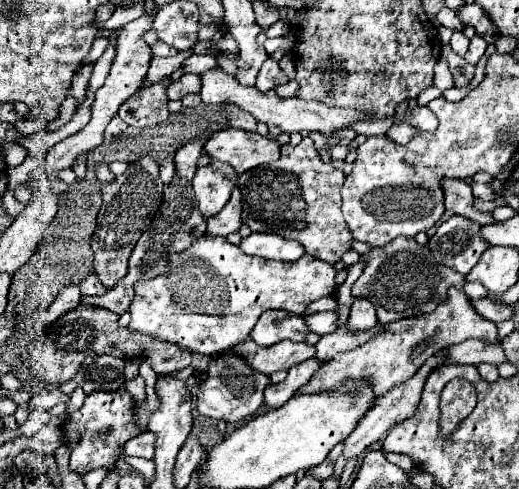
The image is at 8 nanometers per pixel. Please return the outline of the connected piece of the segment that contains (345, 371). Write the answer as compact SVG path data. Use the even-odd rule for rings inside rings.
M451 288L451 290L447 290L447 298L443 302L439 302L439 308L435 308L431 314L421 314L419 318L395 320L395 322L387 324L385 330L379 332L375 338L367 340L363 346L333 356L333 360L325 362L315 372L315 376L309 380L309 384L305 384L299 392L301 394L315 394L315 392L323 392L329 388L331 390L337 388L339 382L345 378L355 378L355 380L365 378L365 380L373 382L375 396L379 398L387 390L391 390L393 386L411 378L411 374L415 374L429 356L437 354L439 350L447 348L447 346L469 340L469 338L479 338L485 342L499 342L497 326L495 326L495 322L485 320L483 316L479 316L475 312L475 308L471 306L471 300L465 298L463 290ZM425 342L429 342L427 348L417 358L413 358L413 350Z

